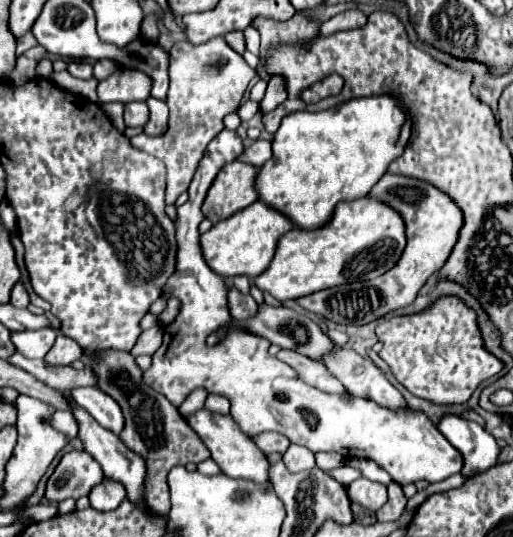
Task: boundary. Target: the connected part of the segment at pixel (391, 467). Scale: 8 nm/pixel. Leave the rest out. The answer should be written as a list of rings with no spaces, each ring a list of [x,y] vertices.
[[[227,129],[221,131],[207,145],[205,157],[201,159],[189,187],[189,201],[177,207],[177,273],[173,279],[169,279],[169,285],[165,285],[163,295],[177,297],[181,301],[181,313],[177,315],[177,321],[165,327],[163,345],[159,351],[155,351],[153,365],[143,373],[143,381],[157,393],[165,395],[175,407],[179,407],[197,387],[205,387],[209,393],[225,395],[231,401],[233,419],[249,437],[265,431],[277,431],[287,435],[291,443],[303,445],[313,453],[335,451],[345,455],[345,459],[373,459],[399,485],[415,483],[419,479],[435,483],[459,473],[461,453],[457,453],[457,449],[441,435],[425,413],[411,407],[393,411],[369,399],[323,393],[307,383],[301,383],[297,373],[287,363],[269,355],[267,349],[271,343],[245,331],[231,329],[223,343],[207,347],[207,335],[229,325],[231,315],[227,307],[225,281],[205,263],[197,227],[205,219],[201,205],[207,197],[209,185],[215,181],[219,169],[235,161],[241,153],[243,141],[239,135]]]

